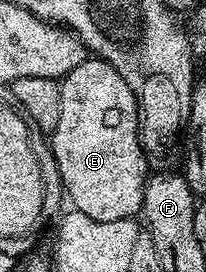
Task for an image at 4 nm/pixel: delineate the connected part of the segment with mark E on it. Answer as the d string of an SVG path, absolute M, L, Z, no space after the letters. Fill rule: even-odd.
M88 59L68 71L59 90L61 119L57 119L57 127L49 134L49 141L59 177L63 180L63 189L75 204L72 205L74 212L89 215L89 219L97 219L101 223L134 218L143 207L143 189L147 186L149 170L139 131L139 105L133 91L129 91L129 83L117 75L109 61Z

